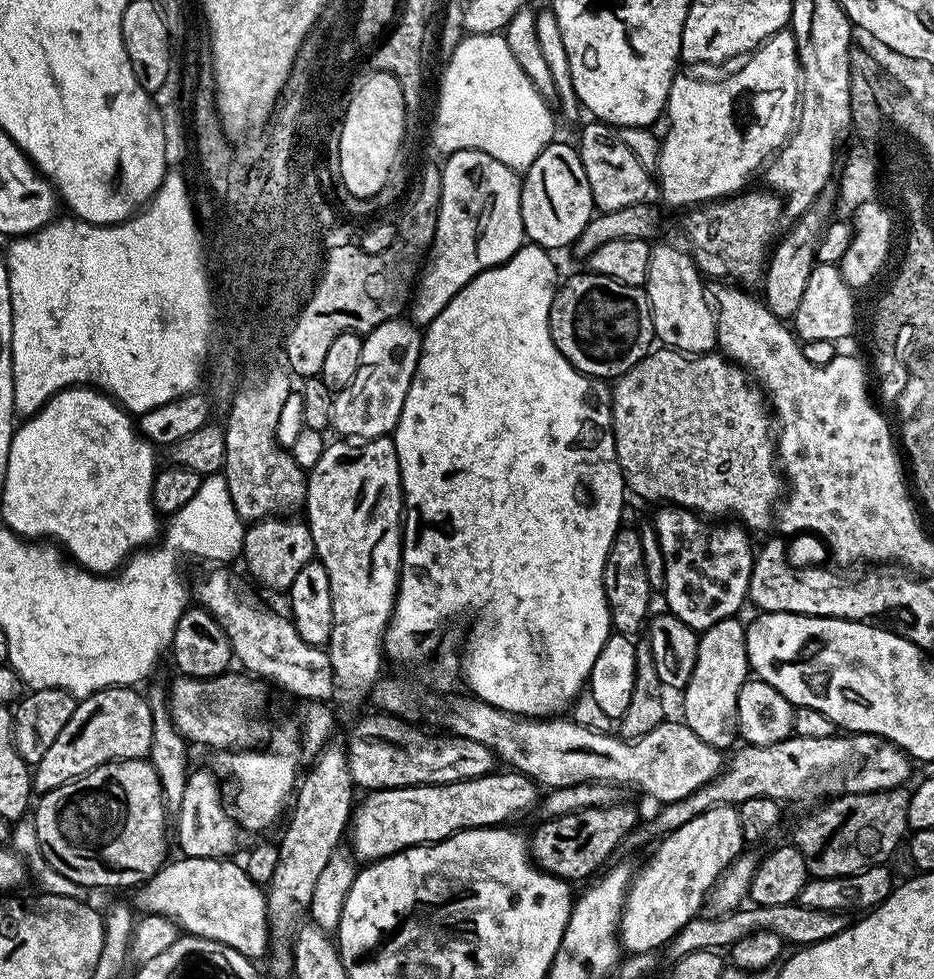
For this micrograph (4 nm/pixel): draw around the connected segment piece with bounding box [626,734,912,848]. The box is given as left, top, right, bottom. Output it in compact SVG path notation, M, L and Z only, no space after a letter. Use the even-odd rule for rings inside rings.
M793 734L782 742L774 742L774 746L749 744L737 747L732 754L732 761L729 764L727 761L726 767L716 779L678 802L663 805L656 820L650 821L645 828L640 826L633 830L628 835L627 847L640 848L647 840L655 841L669 836L674 830L686 826L690 818L711 808L738 806L750 798L774 798L787 802L819 780L822 787L840 787L845 793L881 792L887 788L907 785L908 775L912 772L907 752L889 740L883 740L881 736L863 734L837 734L821 740Z

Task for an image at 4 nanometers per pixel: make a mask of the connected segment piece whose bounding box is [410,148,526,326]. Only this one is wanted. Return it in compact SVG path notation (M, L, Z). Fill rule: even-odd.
M473 148L453 152L445 160L436 237L410 301L411 319L420 326L429 324L479 272L506 263L526 240L520 209L522 180L513 169Z

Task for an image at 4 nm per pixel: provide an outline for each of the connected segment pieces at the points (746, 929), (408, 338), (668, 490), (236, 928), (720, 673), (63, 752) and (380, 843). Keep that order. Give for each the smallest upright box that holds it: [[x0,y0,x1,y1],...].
[[666,902,850,962],[331,318,421,442],[610,346,782,529],[135,856,270,961],[682,616,750,750],[33,686,154,794],[350,770,536,861]]

